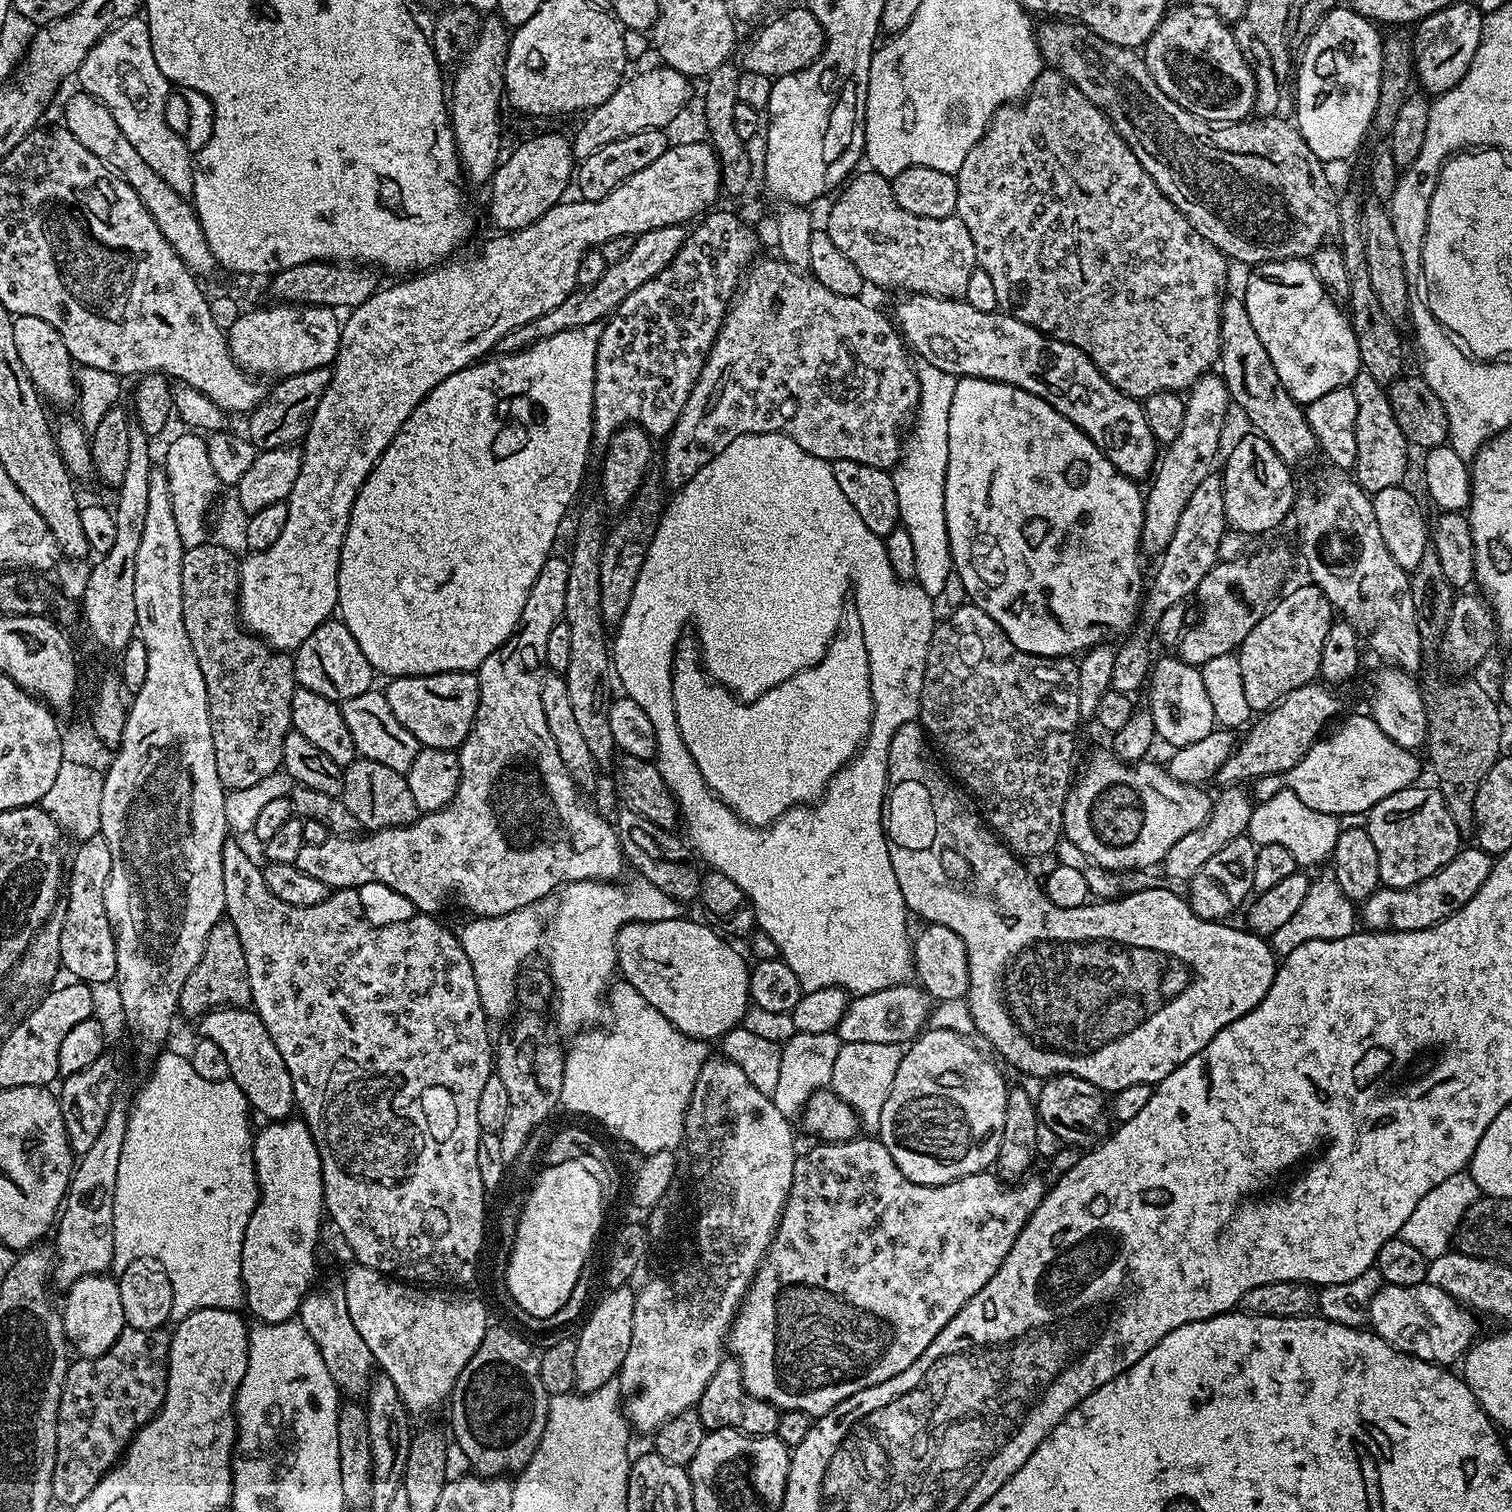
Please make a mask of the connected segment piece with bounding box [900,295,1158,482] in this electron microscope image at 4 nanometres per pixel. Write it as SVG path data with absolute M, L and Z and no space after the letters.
M913 295L909 300L912 301L900 308L903 333L913 336L921 350L929 352L944 371L957 378L982 376L1007 380L1030 394L1043 396L1074 422L1074 426L1081 428L1129 480L1140 482L1148 471L1153 471L1158 460L1158 441L1148 425L1145 405L1119 392L1096 369L1083 347L1057 340L1055 336L1045 336L1037 328L1000 310L974 310L967 302L944 300L940 296Z

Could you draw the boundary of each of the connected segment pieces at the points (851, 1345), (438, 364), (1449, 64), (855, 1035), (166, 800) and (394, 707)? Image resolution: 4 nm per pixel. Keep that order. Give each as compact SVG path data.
M876 1138L817 1144L820 1145L810 1149L805 1156L804 1153L797 1155L792 1185L784 1209L780 1211L776 1231L772 1234L768 1251L756 1267L752 1284L736 1309L726 1333L726 1348L741 1366L745 1393L771 1404L777 1410L798 1410L813 1418L823 1416L825 1412L864 1388L902 1374L906 1366L915 1362L924 1353L926 1346L934 1342L934 1338L943 1330L946 1322L950 1322L950 1318L954 1318L954 1314L958 1314L958 1310L962 1310L962 1306L966 1306L966 1302L970 1302L970 1298L974 1298L974 1294L978 1294L978 1290L982 1290L986 1282L990 1282L990 1278L1014 1246L1018 1234L1024 1229L1024 1222L1028 1219L1030 1210L1040 1203L1042 1195L1041 1189L1026 1189L1025 1205L1016 1196L1003 1196L1000 1193L1001 1181L991 1171L970 1174L949 1184L915 1184L902 1174L902 1170L898 1170L886 1146Z
M429 271L427 274L417 275L415 278L408 278L405 284L396 284L393 288L384 288L373 291L372 304L367 304L365 300L356 306L360 309L357 312L355 308L351 310L356 313L353 316L351 312L347 313L340 330L340 348L336 351L336 357L330 365L331 376L324 393L322 394L318 406L312 415L312 421L302 439L302 451L300 453L300 469L298 476L294 478L294 486L290 490L287 498L288 513L286 514L286 526L282 526L282 536L277 538L272 546L264 552L257 552L249 555L249 560L239 567L238 575L240 578L240 591L238 593L238 608L242 613L242 620L249 629L255 630L261 637L266 638L267 643L276 650L295 650L299 648L301 642L310 638L319 624L323 624L337 611L336 595L338 594L338 566L340 565L340 547L344 541L344 535L348 529L348 519L354 506L354 498L358 490L366 482L366 478L372 472L380 460L381 454L388 449L388 443L396 437L396 432L406 422L409 414L434 390L437 382L450 378L450 374L460 372L469 367L481 355L481 350L474 344L479 335L488 330L488 320L492 320L492 312L496 312L496 300L492 300L492 292L488 292L488 300L480 296L480 304L468 304L468 272L464 272L464 304L460 304L460 272L435 272Z
M1454 2L1448 8L1438 10L1432 16L1419 21L1416 37L1410 40L1410 63L1415 79L1431 94L1441 94L1464 78L1470 62L1480 45L1481 13Z
M911 983L900 984L897 988L887 988L865 996L853 995L834 1031L843 1043L903 1045L925 1027L924 1019L928 1016L927 1003L929 1004L929 1001L925 993Z
M153 467L149 474L149 497L147 499L145 525L142 528L141 542L138 545L137 564L134 566L134 606L136 607L135 627L138 629L138 638L146 648L146 676L140 689L131 697L128 710L128 726L126 729L127 743L119 749L120 757L104 772L104 785L102 786L102 810L100 811L100 832L106 838L112 855L112 869L108 885L104 891L104 905L112 933L116 939L116 975L121 976L127 968L136 971L136 984L144 988L144 984L151 982L152 988L168 988L168 992L182 990L186 978L198 966L202 958L202 950L208 941L208 935L214 926L220 923L225 915L226 890L222 882L222 850L226 839L228 819L224 816L224 797L226 789L224 783L218 778L216 765L216 751L210 730L208 717L208 695L206 694L206 678L202 678L202 670L198 666L198 658L190 646L190 634L186 634L184 621L184 607L182 606L182 562L184 561L185 546L182 538L178 538L178 524L174 522L174 508L170 506L168 494L168 481L161 467Z
M435 672L433 676L397 676L387 681L384 697L390 702L390 710L410 734L425 748L459 749L468 739L476 723L476 712L480 708L480 678L472 672Z

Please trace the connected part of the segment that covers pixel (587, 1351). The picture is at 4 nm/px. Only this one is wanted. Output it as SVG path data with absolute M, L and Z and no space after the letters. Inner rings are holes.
M611 1290L604 1292L600 1305L588 1316L580 1336L576 1340L576 1368L574 1371L574 1384L577 1384L581 1393L593 1392L604 1384L613 1383L614 1377L619 1373L621 1364L626 1358L631 1342L630 1316L634 1308L628 1308L628 1300L618 1300Z

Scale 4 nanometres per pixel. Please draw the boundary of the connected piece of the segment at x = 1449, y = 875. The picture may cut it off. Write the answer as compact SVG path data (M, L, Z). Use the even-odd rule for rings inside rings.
M1479 846L1461 847L1455 858L1446 866L1442 866L1430 878L1418 882L1409 888L1377 887L1376 891L1363 901L1365 929L1373 933L1386 933L1389 930L1398 932L1413 932L1423 928L1433 928L1445 916L1452 916L1486 882L1488 871L1492 869L1494 860L1489 853L1481 850Z

